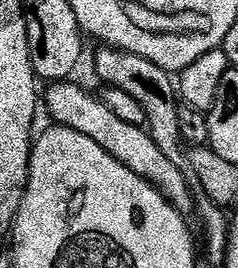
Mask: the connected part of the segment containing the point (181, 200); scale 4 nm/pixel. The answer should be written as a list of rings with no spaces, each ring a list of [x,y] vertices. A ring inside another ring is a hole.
[[[66,79],[48,86],[49,89],[43,93],[43,109],[49,112],[50,122],[67,127],[71,131],[79,131],[79,135],[87,135],[87,139],[92,139],[94,143],[99,143],[107,155],[119,159],[127,171],[135,171],[147,183],[152,185],[163,194],[168,201],[182,215],[189,215],[195,209],[195,191],[189,187],[186,170],[175,167],[163,151],[159,151],[159,146],[155,144],[155,139],[140,125],[126,123],[107,107],[107,103],[101,100],[96,92],[88,93],[85,89],[80,89],[77,85],[72,85],[72,80]]]

